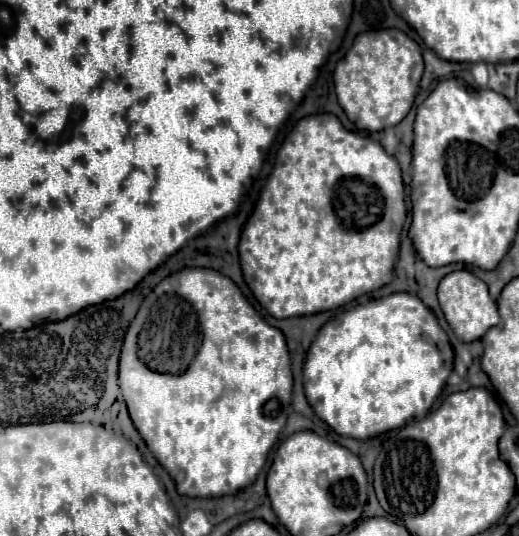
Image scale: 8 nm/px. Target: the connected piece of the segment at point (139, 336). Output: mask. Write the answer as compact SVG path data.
M185 267L169 277L165 277L159 285L151 289L151 293L143 299L135 319L131 321L127 335L123 339L123 349L119 357L119 387L125 397L129 415L139 431L139 435L145 439L151 453L157 457L157 461L165 467L165 471L171 475L171 479L177 485L177 491L185 497L219 497L219 495L231 495L247 485L251 485L257 477L257 473L263 469L267 455L271 447L277 443L281 429L285 427L289 403L291 403L291 359L285 345L285 337L277 327L271 327L265 323L265 319L251 307L251 303L243 297L239 287L219 271L207 269L207 267Z

